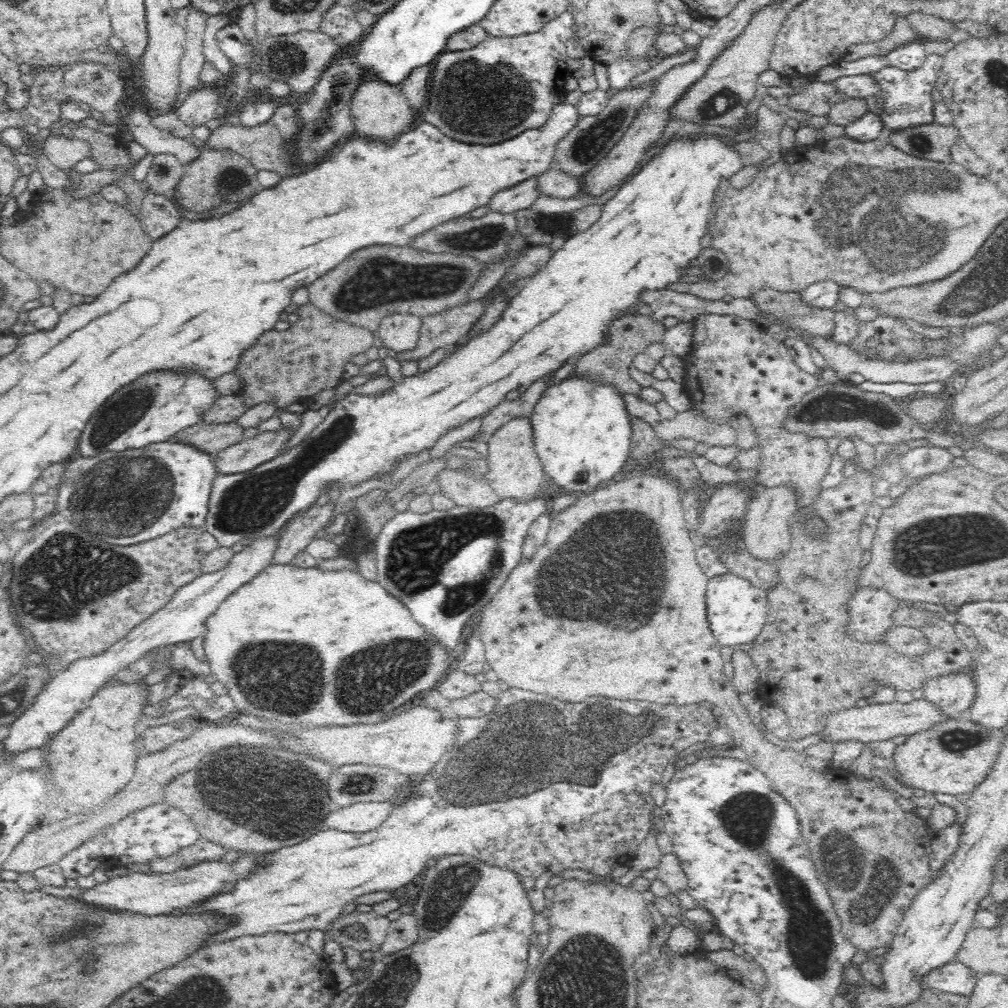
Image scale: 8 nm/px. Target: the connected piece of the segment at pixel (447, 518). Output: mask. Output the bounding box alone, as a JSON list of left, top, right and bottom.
[374,496,545,653]

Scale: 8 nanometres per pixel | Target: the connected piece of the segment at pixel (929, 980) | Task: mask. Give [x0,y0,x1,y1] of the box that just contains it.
[920,960,976,994]

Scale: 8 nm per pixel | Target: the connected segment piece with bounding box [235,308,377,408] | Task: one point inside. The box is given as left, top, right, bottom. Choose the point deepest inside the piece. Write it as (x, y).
(283, 366)

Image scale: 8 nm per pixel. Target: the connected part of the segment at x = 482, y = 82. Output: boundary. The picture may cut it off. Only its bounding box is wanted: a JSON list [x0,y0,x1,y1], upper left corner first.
[424,10,575,144]

